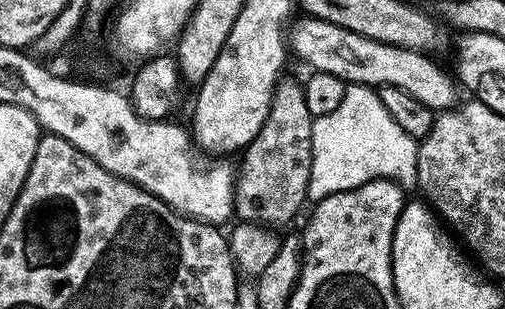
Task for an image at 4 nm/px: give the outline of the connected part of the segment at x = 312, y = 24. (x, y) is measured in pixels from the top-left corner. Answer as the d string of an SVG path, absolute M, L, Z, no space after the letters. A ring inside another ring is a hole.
M303 17L303 20L297 23L290 28L289 47L294 58L296 55L301 62L308 63L312 72L324 71L342 79L348 85L362 85L372 89L396 87L417 97L417 101L429 105L436 113L456 106L456 80L450 74L447 76L431 60L434 58L430 54L373 41L369 37L361 37L361 33L341 29L341 25L333 25L324 19Z

